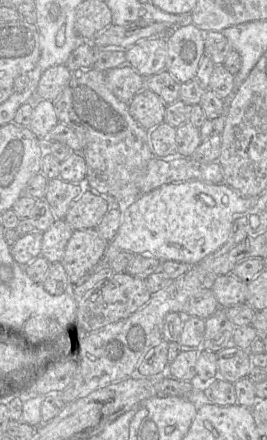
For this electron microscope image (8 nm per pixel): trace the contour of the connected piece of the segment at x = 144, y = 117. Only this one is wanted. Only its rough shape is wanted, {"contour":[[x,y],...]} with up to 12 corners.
{"contour":[[144,88],[128,103],[146,130],[162,122],[167,105]]}

